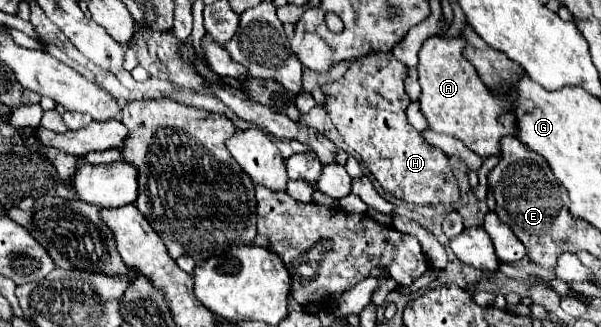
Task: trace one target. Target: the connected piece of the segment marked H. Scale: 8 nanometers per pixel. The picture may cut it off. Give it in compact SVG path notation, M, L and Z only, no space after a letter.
M370 53L358 57L342 79L322 87L328 99L324 109L346 145L360 155L362 165L380 181L384 191L416 205L458 201L458 185L448 167L446 155L428 145L406 121L404 111L410 97L402 85L404 77L406 65L394 59L392 53Z

